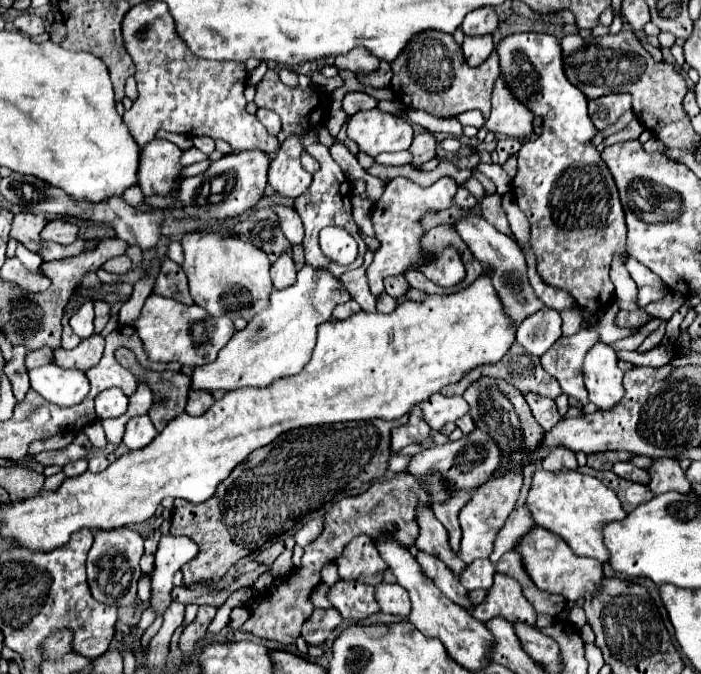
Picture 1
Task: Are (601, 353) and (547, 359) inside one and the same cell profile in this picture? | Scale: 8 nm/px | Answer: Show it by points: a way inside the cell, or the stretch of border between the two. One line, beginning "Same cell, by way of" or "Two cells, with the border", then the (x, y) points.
Two cells, with the border (591, 402), (589, 400), (588, 392), (586, 391), (584, 385), (582, 365), (586, 353), (588, 353), (588, 351), (596, 344), (596, 341), (599, 340)

